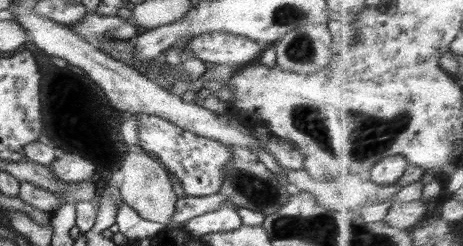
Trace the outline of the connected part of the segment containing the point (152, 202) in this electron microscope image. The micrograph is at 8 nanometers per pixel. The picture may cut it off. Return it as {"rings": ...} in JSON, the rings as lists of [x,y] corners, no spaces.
{"rings":[[[131,149],[125,153],[123,159],[119,169],[124,177],[119,187],[123,202],[132,207],[142,219],[162,223],[167,229],[183,228],[182,224],[171,224],[178,197],[172,190],[168,172],[144,151]]]}

